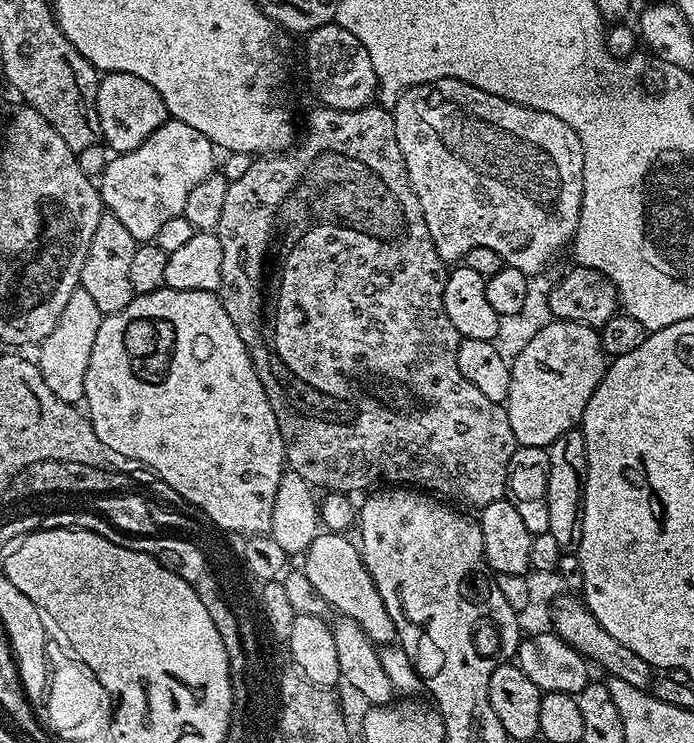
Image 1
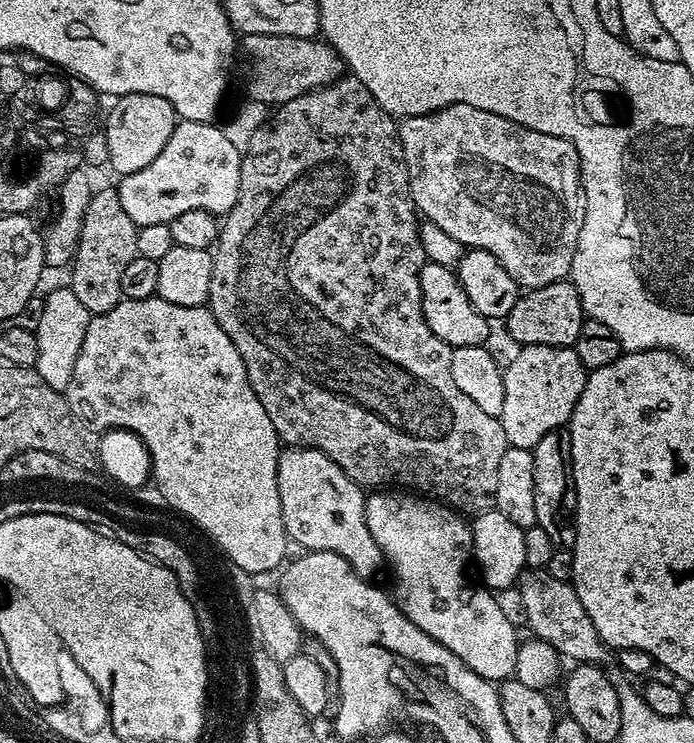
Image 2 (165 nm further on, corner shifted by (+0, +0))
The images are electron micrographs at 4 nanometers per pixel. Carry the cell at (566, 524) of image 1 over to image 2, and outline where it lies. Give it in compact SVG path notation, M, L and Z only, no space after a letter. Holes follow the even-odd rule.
M567 427L550 430L532 449L536 527L546 530L557 550L570 550L576 541L576 483L572 477L570 434Z

